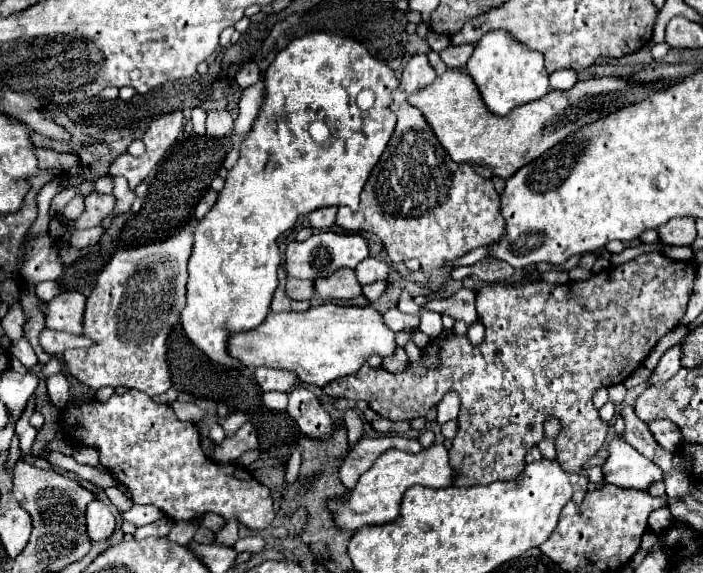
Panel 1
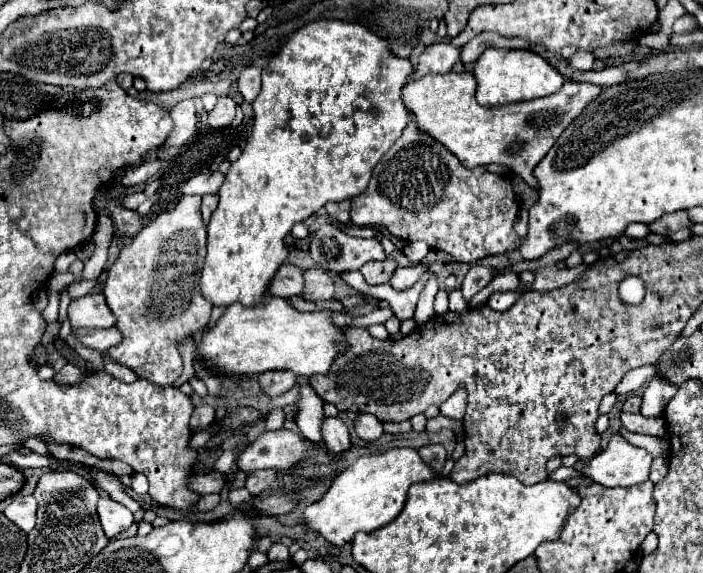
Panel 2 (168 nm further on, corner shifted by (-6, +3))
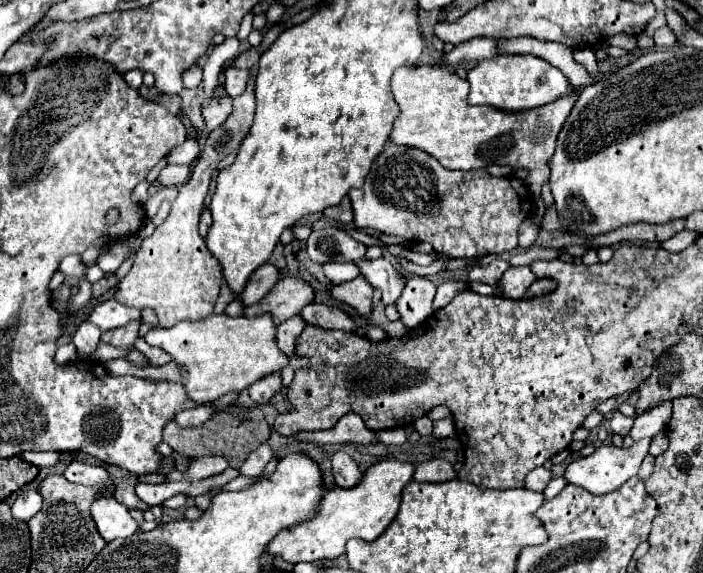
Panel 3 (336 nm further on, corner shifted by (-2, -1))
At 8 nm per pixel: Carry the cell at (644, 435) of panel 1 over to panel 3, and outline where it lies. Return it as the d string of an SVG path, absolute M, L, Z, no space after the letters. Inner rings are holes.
M634 391L634 393L618 407L618 411L620 411L622 415L626 415L626 417L634 417L634 415L636 415L636 401L638 401L638 393Z

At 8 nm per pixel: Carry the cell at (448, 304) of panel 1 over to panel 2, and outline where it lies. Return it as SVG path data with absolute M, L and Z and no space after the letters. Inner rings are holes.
M472 265L462 283L464 297L472 299L478 291L482 291L494 279L494 273L496 273L496 269L490 265Z

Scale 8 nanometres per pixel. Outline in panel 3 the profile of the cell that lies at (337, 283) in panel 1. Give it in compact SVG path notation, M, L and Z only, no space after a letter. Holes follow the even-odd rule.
M284 277L260 303L246 307L246 317L272 313L274 321L280 325L292 315L298 315L306 305L314 303L314 299L316 293L312 285L308 285L302 279Z

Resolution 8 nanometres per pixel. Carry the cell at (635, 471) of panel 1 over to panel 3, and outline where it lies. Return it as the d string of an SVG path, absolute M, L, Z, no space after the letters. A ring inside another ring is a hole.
M640 439L634 445L630 445L628 449L616 447L616 445L600 445L592 455L574 459L566 467L564 477L566 477L568 483L578 485L578 487L590 491L592 495L612 493L614 489L620 489L620 485L624 485L628 479L632 479L632 477L638 475L638 469L642 465L644 457L648 455L648 447L650 447L650 439Z

